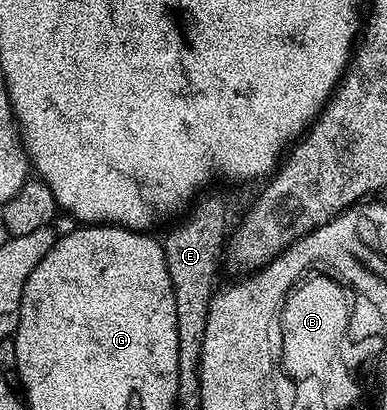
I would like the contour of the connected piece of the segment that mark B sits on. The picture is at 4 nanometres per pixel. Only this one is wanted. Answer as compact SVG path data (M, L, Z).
M306 277L285 299L285 307L282 310L284 370L292 375L308 376L328 371L328 366L338 361L339 347L346 341L350 309L350 295L337 278Z

